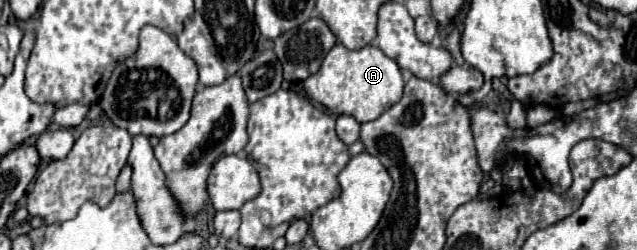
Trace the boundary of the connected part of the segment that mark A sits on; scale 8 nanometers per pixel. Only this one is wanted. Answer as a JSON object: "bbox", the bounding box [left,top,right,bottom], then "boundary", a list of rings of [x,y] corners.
{"bbox":[303,43,405,123],"boundary":[[[337,43],[337,45],[327,53],[327,57],[323,59],[319,71],[303,81],[303,87],[305,87],[306,94],[312,103],[324,106],[329,112],[335,115],[343,115],[343,113],[345,113],[345,115],[353,115],[359,123],[373,121],[373,119],[377,119],[385,109],[389,109],[391,105],[395,105],[395,103],[401,99],[403,85],[405,85],[405,83],[403,83],[399,65],[397,65],[393,59],[389,59],[379,47],[375,47],[375,45],[365,45],[363,49],[351,51],[351,49],[347,49],[345,45],[341,45],[341,43]]]}

